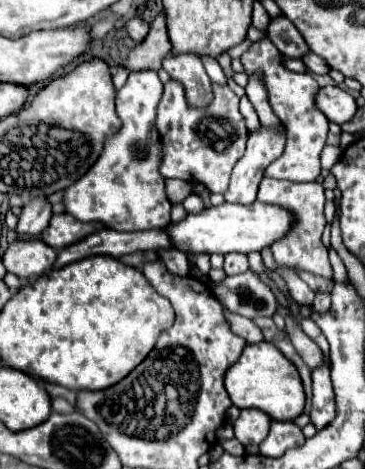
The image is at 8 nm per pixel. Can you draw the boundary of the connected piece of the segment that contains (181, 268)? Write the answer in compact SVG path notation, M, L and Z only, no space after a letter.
M157 250L158 256L164 261L167 269L176 275L179 276L188 276L189 275L189 266L187 262L187 256L177 250Z

